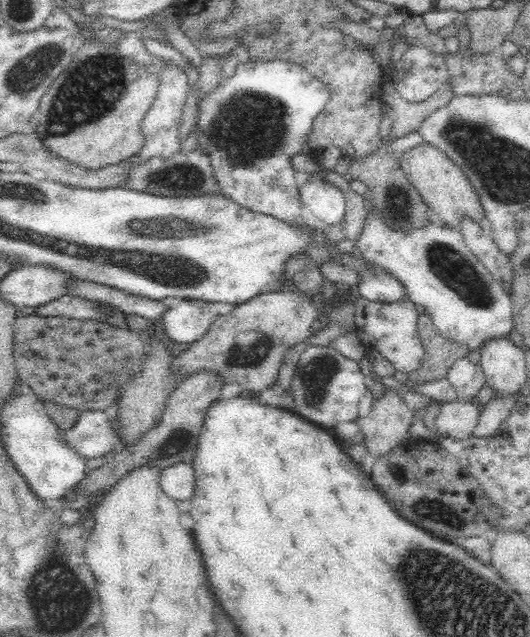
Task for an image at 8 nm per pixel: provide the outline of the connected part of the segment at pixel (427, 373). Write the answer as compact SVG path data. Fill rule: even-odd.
M422 311L422 315L418 316L417 331L420 340L422 340L425 355L421 360L422 364L420 365L420 368L412 374L407 374L408 384L404 386L407 386L409 390L410 386L414 384L425 384L427 381L447 377L450 367L452 367L459 358L466 357L469 353L468 347L454 347L448 345L448 343L446 343L446 341L441 337L441 334L435 330L433 322L424 311Z

